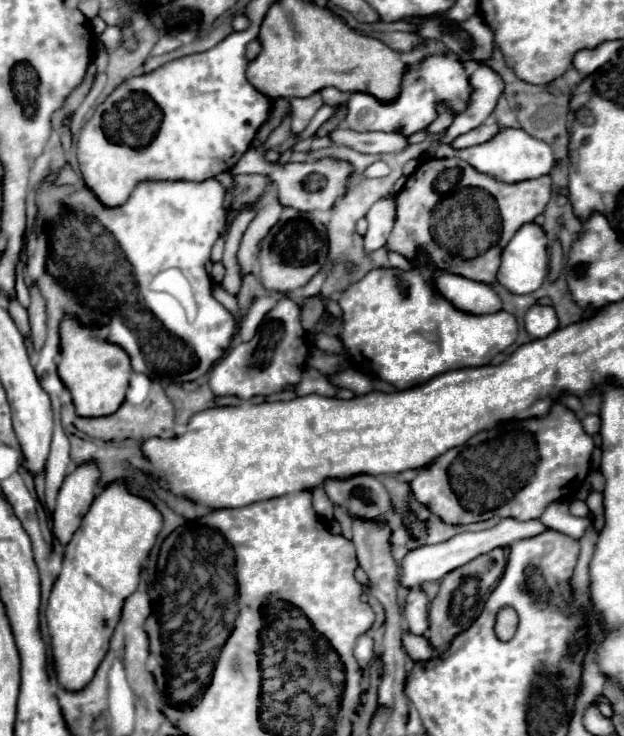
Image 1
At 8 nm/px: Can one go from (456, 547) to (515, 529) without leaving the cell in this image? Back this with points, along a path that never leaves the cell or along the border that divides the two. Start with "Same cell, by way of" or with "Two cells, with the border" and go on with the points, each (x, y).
Same cell, by way of (485, 537)

